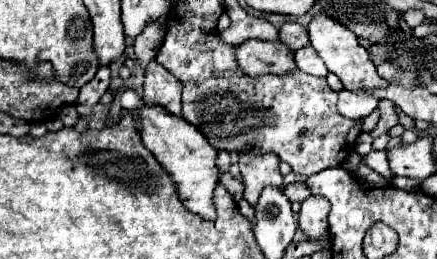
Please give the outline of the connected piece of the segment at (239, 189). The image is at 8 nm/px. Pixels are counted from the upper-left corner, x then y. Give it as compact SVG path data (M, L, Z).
M223 172L221 174L221 184L227 188L227 192L233 196L233 200L235 202L239 202L241 198L243 198L243 182L241 180L235 180L229 172Z

